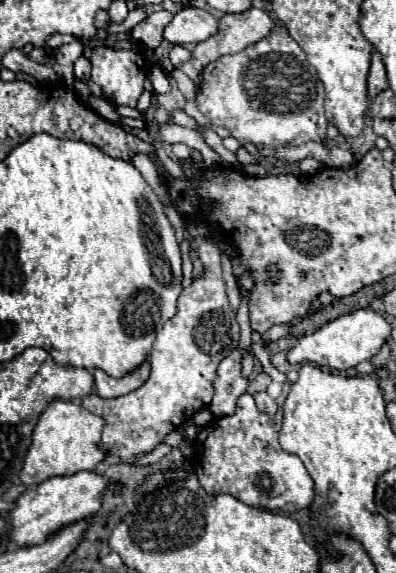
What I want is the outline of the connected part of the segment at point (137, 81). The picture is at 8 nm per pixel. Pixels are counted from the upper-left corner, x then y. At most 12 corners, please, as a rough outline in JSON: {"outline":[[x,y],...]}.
{"outline":[[92,51],[90,79],[136,107],[148,75],[140,51]]}

